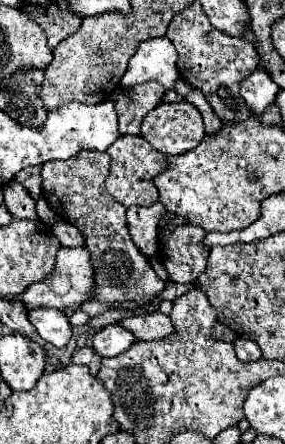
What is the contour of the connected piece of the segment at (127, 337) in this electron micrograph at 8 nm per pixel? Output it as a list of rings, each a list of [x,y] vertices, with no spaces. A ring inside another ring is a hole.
[[[116,323],[116,325],[108,325],[102,331],[98,331],[92,339],[92,347],[102,357],[114,357],[114,355],[120,355],[122,351],[126,351],[134,341],[136,341],[136,337],[126,327]]]

